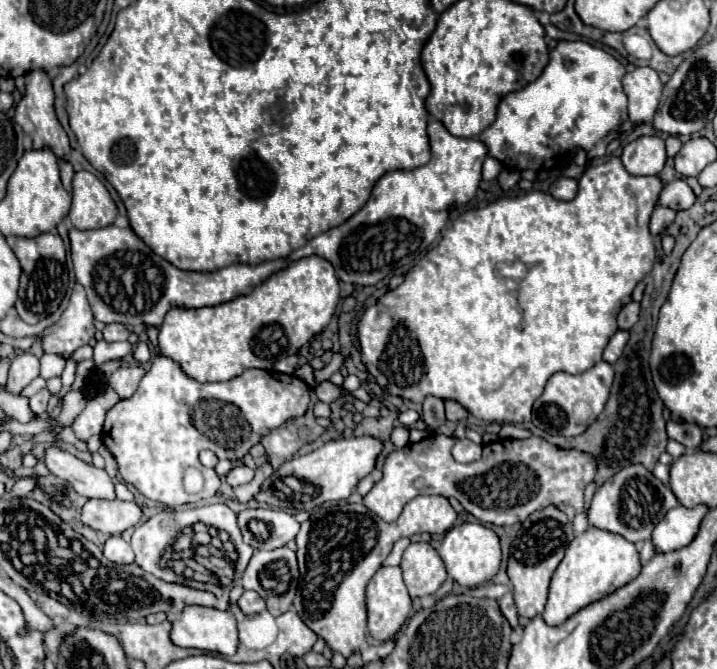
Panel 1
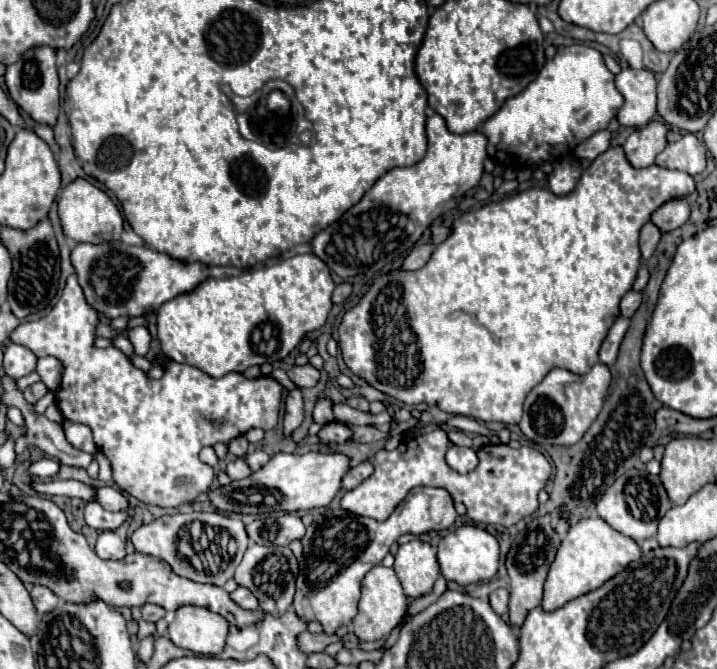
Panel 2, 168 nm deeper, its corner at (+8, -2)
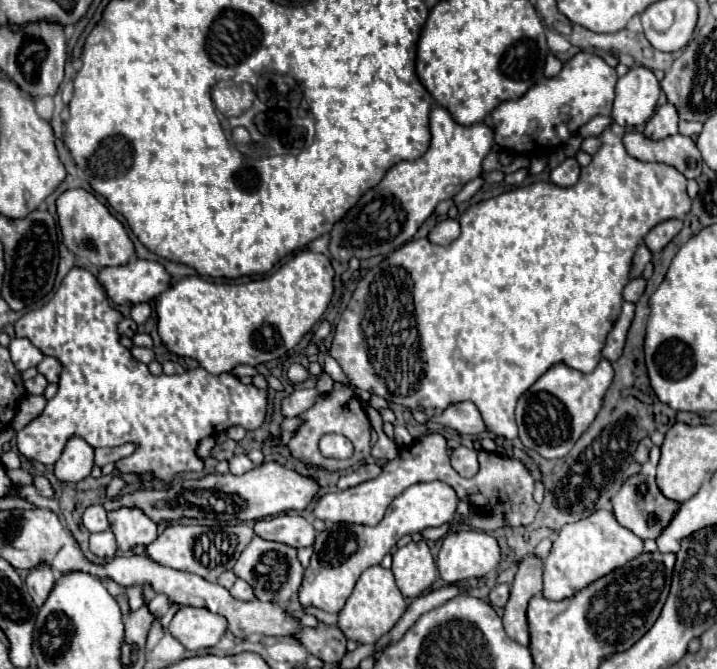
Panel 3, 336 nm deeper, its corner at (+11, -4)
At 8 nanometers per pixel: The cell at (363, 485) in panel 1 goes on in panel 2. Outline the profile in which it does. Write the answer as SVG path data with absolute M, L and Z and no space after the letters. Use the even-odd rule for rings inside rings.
M364 461L364 463L360 463L360 465L356 465L356 467L352 467L346 475L344 475L344 479L342 479L342 487L346 489L346 491L350 491L350 489L354 489L354 487L358 487L366 477L370 477L372 475L372 465L370 465L370 461Z

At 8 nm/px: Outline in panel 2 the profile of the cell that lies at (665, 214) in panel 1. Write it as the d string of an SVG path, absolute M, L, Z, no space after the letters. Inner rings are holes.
M646 223L642 229L640 229L640 253L642 253L642 261L646 263L652 253L656 251L656 245L660 241L660 231L656 225L652 223Z

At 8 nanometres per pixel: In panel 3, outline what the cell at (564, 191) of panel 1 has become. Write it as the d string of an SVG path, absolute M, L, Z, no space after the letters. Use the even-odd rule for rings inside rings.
M565 159L551 171L551 183L559 187L573 187L579 179L579 163L577 159Z

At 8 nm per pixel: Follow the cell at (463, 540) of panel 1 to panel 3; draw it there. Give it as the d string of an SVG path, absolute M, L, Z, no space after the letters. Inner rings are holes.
M457 531L443 539L437 555L439 575L453 585L471 577L485 577L499 565L497 541L479 531Z

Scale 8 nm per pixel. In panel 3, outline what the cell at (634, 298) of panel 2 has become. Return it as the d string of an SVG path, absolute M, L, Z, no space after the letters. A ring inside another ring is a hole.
M641 277L631 279L623 289L623 299L629 301L629 303L637 303L639 297L643 295L643 291L645 291L645 279L641 279Z

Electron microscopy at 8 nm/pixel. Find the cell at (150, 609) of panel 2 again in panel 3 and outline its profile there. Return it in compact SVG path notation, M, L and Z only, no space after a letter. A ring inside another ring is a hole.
M159 593L155 599L151 599L151 601L147 603L147 607L149 607L151 615L155 615L155 617L159 619L159 617L163 617L163 615L167 613L167 609L169 609L169 599L165 599L165 595Z

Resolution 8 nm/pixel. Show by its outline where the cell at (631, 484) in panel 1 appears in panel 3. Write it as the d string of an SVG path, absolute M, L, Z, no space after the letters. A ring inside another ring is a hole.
M637 473L637 475L629 477L621 485L621 489L611 497L611 511L617 519L617 523L627 527L629 531L633 531L643 541L645 539L657 539L659 533L669 525L669 519L675 515L675 511L679 507L679 503L663 497L663 493L657 489L655 489L655 495L653 497L651 495L653 495L653 491L647 485L647 477L643 473ZM653 511L655 511L655 523L653 523Z

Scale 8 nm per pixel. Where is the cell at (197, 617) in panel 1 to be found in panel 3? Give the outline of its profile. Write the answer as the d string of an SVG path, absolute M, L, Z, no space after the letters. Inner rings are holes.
M181 607L169 623L169 633L183 643L185 649L197 651L217 645L227 631L227 619L205 609Z

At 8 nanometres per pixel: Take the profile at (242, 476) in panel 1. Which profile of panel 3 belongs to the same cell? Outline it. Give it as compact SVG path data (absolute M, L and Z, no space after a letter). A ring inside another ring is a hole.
M237 453L231 461L229 461L229 471L233 473L233 475L243 475L243 473L247 473L249 469L253 469L255 465L249 461L249 457L245 455L245 453Z

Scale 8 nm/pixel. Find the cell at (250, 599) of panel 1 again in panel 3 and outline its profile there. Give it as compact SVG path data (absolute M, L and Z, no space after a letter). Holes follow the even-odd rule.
M237 579L229 593L231 593L235 599L241 599L241 601L251 601L251 599L255 597L255 595L253 595L253 589L251 589L249 583L245 583L243 579Z

